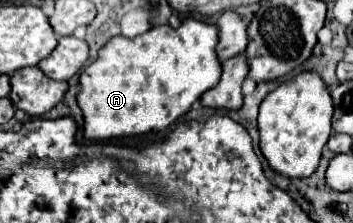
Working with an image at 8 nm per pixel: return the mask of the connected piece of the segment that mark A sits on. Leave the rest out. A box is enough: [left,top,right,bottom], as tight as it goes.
[77,18,221,140]

